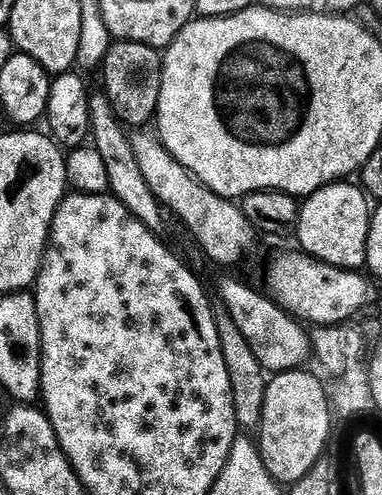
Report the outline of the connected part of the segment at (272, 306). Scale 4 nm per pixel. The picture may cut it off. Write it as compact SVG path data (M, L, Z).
M230 281L222 289L224 309L230 313L233 323L239 327L244 339L248 341L252 353L262 364L267 374L287 373L302 369L305 361L312 357L311 334L302 329L295 318L291 317L273 297L265 292L257 293L238 281Z

